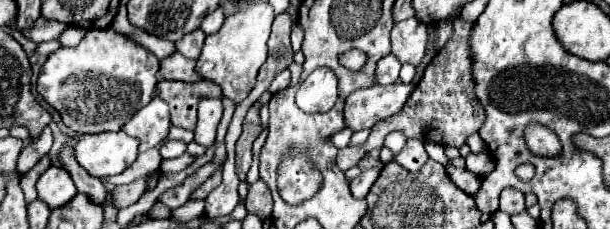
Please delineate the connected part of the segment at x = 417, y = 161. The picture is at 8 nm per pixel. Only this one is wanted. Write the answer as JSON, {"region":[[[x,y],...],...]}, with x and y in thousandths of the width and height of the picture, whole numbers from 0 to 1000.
{"region":[[[684,603],[667,611],[664,638],[657,646],[657,664],[651,664],[651,672],[644,672],[638,646],[630,638],[623,664],[623,690],[630,712],[651,707],[651,716],[657,716],[661,734],[667,734],[674,751],[687,742],[703,699],[703,681],[693,646],[693,620],[684,611]]]}

